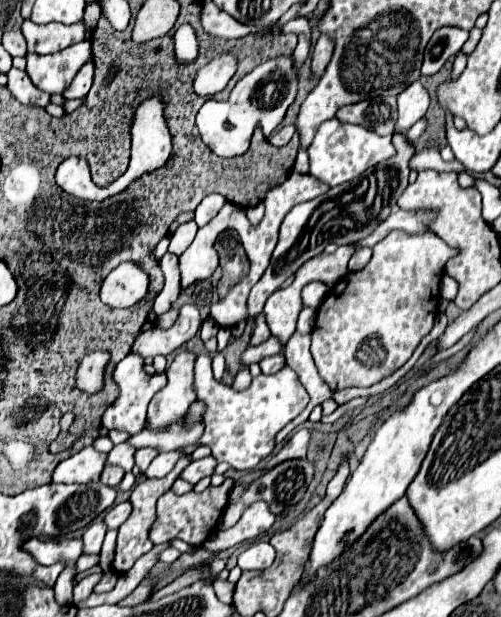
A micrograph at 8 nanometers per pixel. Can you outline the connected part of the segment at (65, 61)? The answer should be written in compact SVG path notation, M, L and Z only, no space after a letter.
M83 40L57 54L27 54L31 82L47 94L63 94L75 74L91 60L91 42Z

